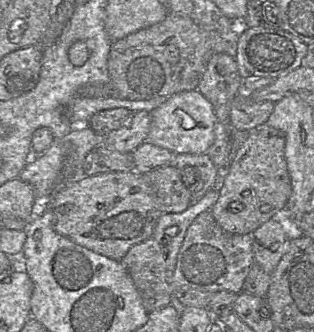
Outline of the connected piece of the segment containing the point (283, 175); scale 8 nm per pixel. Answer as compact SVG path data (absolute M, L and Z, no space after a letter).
M264 124L261 127L248 133L248 137L236 152L232 161L227 166L227 169L224 172L219 172L219 185L214 188L219 190L219 197L216 203L211 208L210 212L212 213L215 221L224 231L231 234L240 234L240 235L250 234L268 220L272 218L278 218L278 216L280 216L281 213L284 212L286 204L292 192L291 179L288 173L287 163L285 160L285 143L286 137L283 131L270 127L267 124Z

